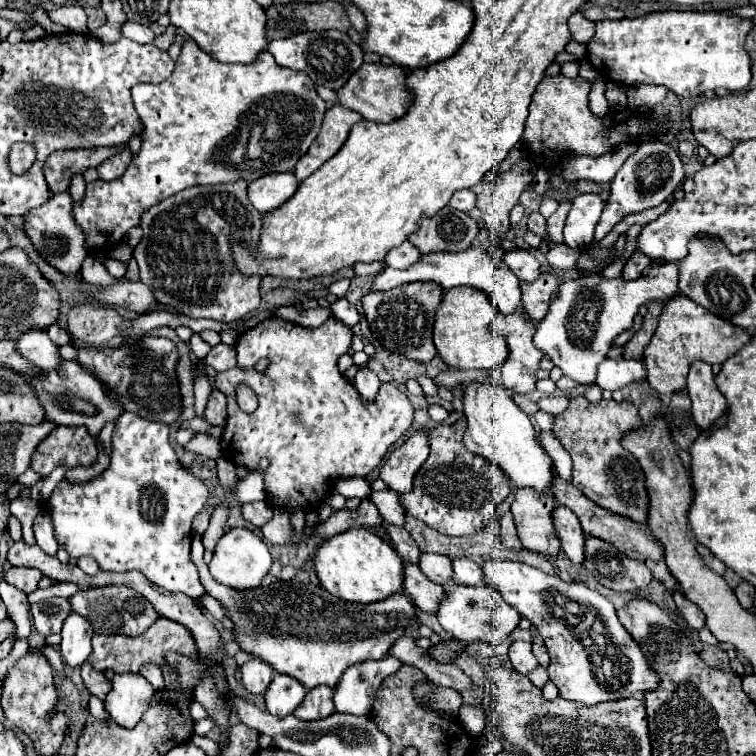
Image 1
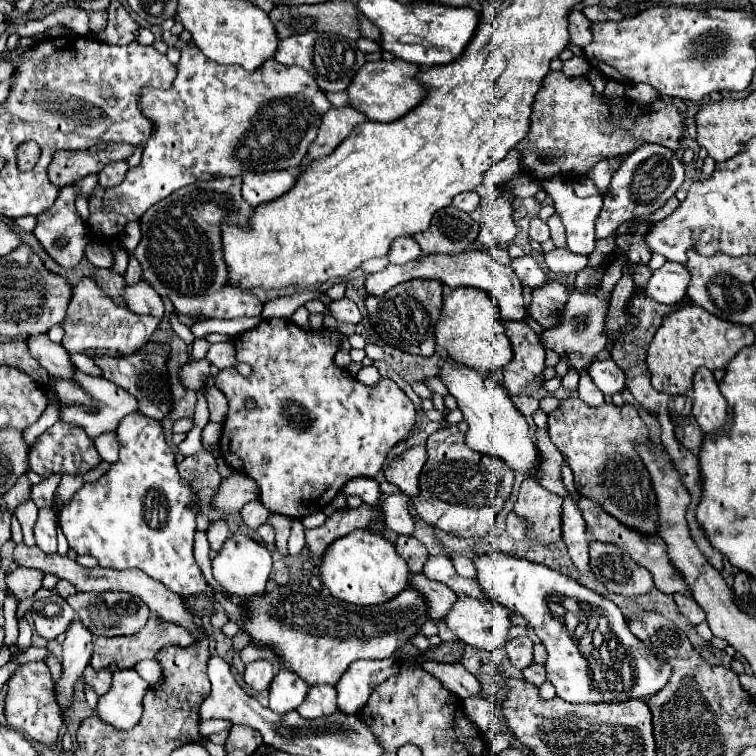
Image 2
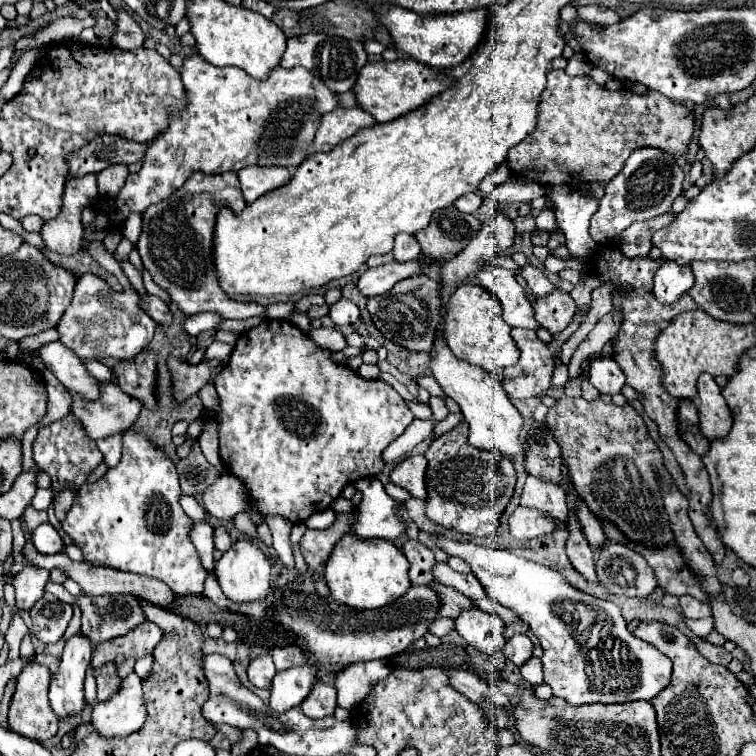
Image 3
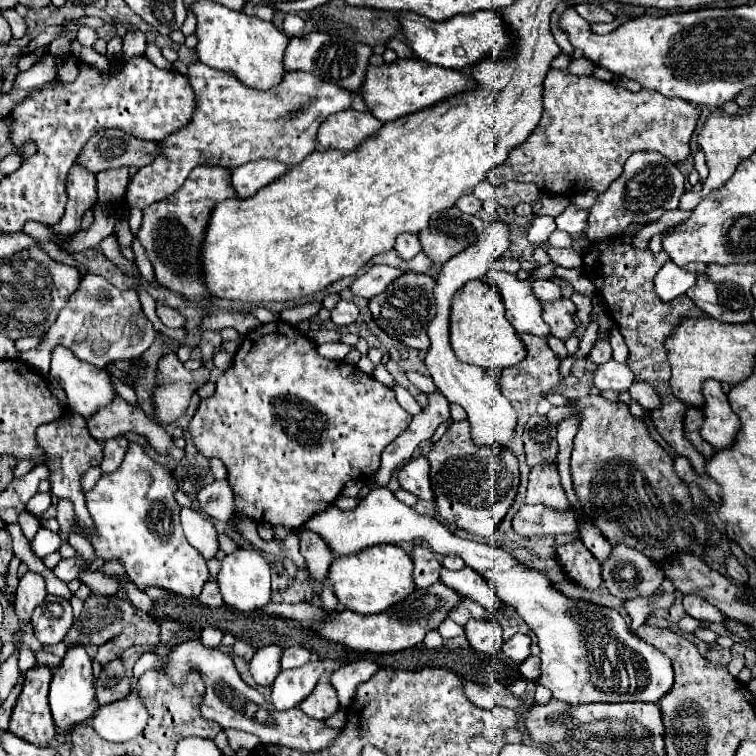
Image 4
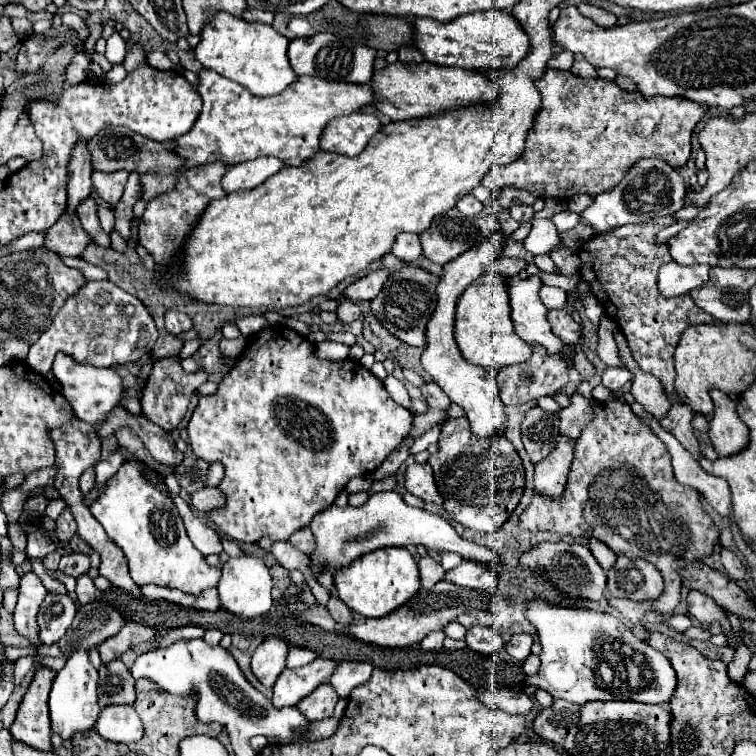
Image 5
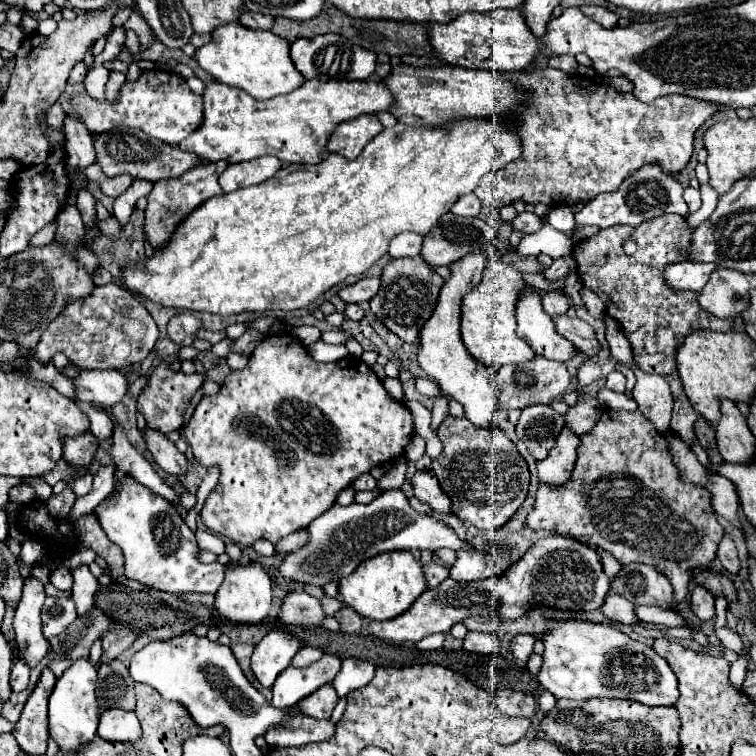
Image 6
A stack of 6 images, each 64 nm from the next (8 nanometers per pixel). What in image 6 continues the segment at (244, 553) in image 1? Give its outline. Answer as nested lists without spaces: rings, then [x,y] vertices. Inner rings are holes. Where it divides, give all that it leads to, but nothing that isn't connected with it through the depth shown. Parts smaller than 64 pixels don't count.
[[[260,562],[230,564],[226,568],[224,582],[216,592],[216,612],[230,622],[262,622],[270,612],[272,580]]]

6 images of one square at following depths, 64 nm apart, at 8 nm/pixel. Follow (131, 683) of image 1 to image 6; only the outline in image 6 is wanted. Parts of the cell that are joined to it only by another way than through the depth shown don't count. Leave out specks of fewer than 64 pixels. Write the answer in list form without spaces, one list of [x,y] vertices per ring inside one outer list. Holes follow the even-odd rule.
[[[108,708],[100,716],[98,736],[108,742],[136,742],[140,740],[142,730],[134,712],[122,708]]]

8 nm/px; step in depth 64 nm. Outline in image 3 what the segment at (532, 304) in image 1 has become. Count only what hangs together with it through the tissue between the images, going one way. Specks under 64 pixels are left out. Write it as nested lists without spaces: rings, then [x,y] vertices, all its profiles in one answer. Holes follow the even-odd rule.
[[[554,290],[548,296],[538,296],[532,308],[538,324],[544,326],[550,334],[558,334],[572,322],[576,302],[568,292]]]

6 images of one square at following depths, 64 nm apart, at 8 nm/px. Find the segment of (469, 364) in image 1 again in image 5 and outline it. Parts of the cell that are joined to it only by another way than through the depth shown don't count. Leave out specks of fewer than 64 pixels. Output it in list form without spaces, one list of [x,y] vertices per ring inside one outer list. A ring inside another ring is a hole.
[[[490,270],[482,274],[474,284],[470,284],[456,302],[456,322],[454,338],[464,360],[484,368],[502,368],[510,364],[520,364],[528,360],[532,346],[520,340],[514,332],[508,308],[508,294],[504,276]]]

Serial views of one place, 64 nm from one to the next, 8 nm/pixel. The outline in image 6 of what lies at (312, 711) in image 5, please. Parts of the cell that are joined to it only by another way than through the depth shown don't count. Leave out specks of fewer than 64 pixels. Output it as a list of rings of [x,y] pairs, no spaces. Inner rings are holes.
[[[324,684],[312,696],[306,696],[304,700],[300,700],[298,710],[304,716],[322,720],[322,718],[330,718],[332,716],[332,710],[334,710],[336,702],[338,702],[338,694],[332,688],[332,684]]]

